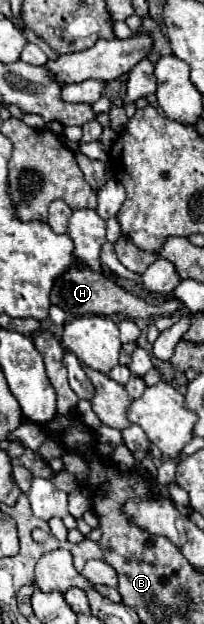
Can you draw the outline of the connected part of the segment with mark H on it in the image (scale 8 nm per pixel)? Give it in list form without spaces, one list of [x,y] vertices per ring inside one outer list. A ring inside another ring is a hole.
[[[72,269],[72,271],[64,273],[60,279],[56,279],[50,301],[54,305],[58,305],[60,309],[64,309],[66,313],[70,313],[72,317],[80,317],[80,315],[122,315],[128,319],[158,319],[158,317],[170,317],[176,311],[180,311],[182,315],[188,313],[180,299],[170,299],[162,305],[152,305],[152,303],[146,303],[144,299],[140,299],[132,293],[126,293],[116,283],[104,283],[104,279],[100,279],[98,273],[88,271],[88,269]]]

